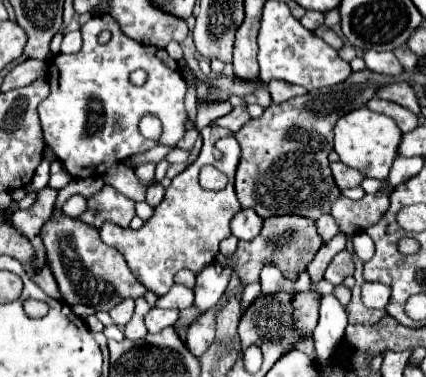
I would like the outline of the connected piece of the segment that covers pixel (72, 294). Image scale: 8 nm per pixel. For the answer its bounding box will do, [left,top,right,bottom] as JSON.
[41,178,147,312]

